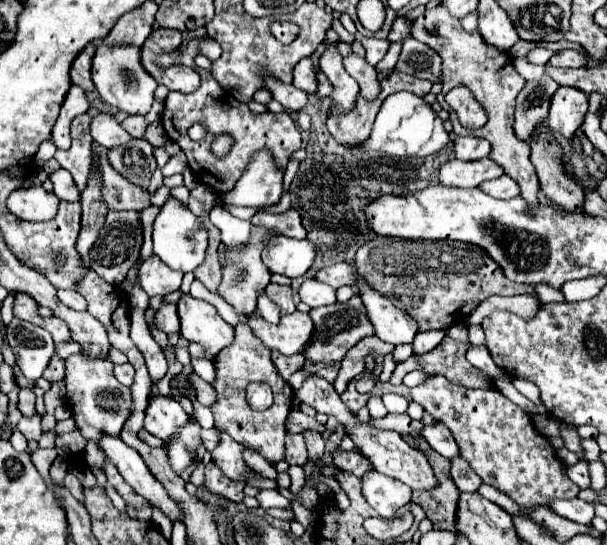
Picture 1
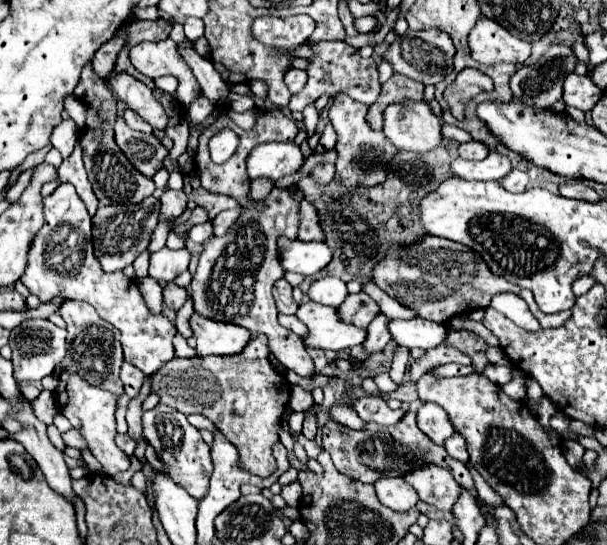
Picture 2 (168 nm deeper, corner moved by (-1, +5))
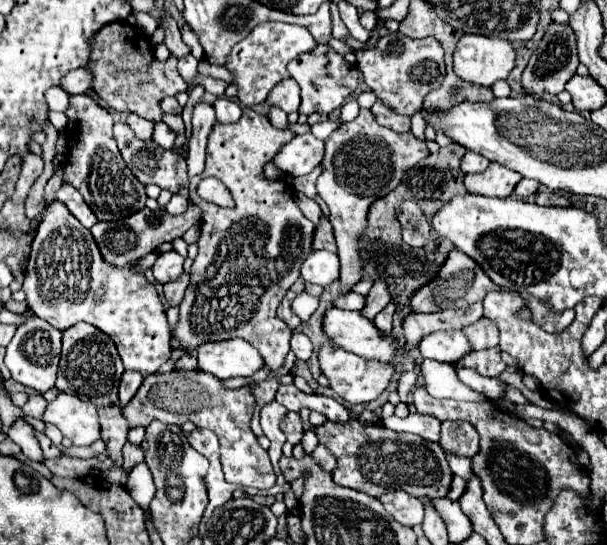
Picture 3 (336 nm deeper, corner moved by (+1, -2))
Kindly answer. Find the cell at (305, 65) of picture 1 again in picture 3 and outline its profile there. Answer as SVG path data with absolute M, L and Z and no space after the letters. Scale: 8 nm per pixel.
M292 78L282 80L280 84L276 84L276 88L272 88L272 92L266 98L266 102L258 104L258 106L252 106L252 110L260 112L260 114L268 114L266 104L276 104L278 108L282 108L288 114L296 112L296 108L300 106L300 86Z

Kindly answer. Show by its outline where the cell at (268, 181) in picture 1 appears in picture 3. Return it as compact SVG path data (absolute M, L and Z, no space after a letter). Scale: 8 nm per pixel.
M308 132L284 144L284 148L280 148L280 152L272 158L272 164L282 174L296 178L312 172L322 162L322 156L324 144L318 138L314 138L312 132Z

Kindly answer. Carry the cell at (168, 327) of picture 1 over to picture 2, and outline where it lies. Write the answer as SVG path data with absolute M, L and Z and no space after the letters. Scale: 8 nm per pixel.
M170 281L170 283L164 287L164 303L166 303L170 309L178 311L178 309L186 303L186 299L188 299L188 291L186 291L184 287L178 287L174 281Z

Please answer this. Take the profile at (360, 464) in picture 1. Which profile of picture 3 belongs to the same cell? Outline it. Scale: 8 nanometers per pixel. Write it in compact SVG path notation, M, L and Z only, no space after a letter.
M352 420L348 424L326 422L316 428L318 442L326 446L336 458L336 468L330 472L334 482L374 498L380 498L390 490L404 490L416 498L420 496L446 496L452 484L452 470L448 460L436 442L428 442L414 434L394 432L382 424L360 424Z

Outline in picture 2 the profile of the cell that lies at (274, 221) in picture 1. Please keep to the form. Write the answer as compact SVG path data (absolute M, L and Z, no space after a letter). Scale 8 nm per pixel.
M302 199L300 203L300 231L298 231L298 239L302 241L324 241L324 231L318 223L318 211L314 205L310 205L306 199Z

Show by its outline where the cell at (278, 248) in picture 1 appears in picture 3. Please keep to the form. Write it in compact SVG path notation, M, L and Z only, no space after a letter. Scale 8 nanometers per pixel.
M326 250L310 252L300 268L300 276L306 282L320 284L320 286L332 284L338 278L338 272L340 272L338 256L332 252L326 252Z

